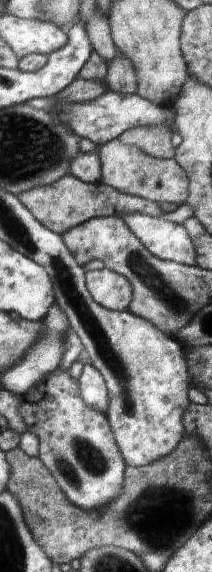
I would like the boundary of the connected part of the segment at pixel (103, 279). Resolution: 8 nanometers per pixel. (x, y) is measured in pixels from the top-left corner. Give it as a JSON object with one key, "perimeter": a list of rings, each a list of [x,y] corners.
{"perimeter":[[[107,268],[86,271],[86,288],[99,305],[110,310],[127,310],[133,299],[129,280]]]}

